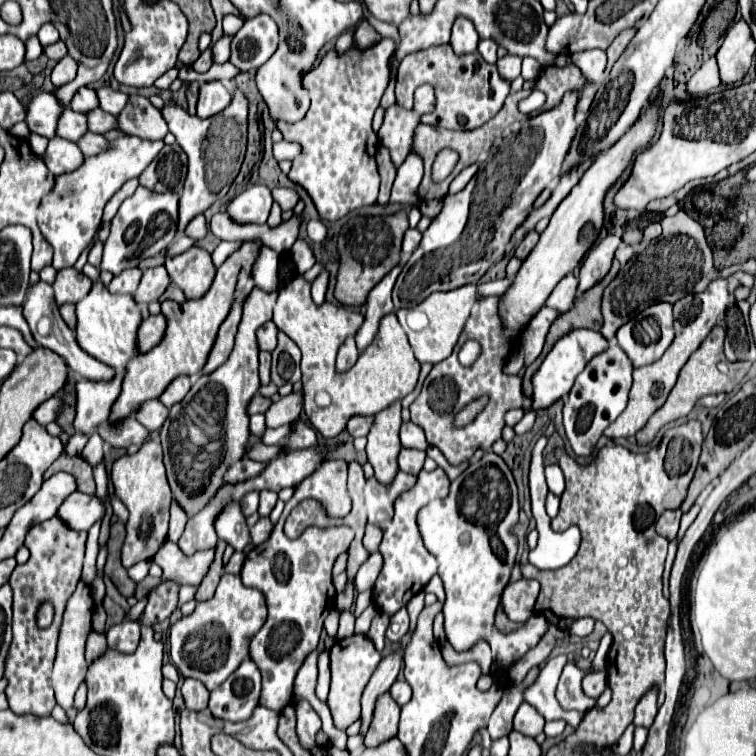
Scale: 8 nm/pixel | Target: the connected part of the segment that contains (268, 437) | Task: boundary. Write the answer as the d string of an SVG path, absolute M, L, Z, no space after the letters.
M284 425L277 429L266 428L266 432L262 437L262 442L266 445L276 445L284 439L284 437L290 432L291 426Z

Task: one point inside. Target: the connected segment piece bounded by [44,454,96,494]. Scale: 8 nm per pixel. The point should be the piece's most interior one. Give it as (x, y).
(78, 466)

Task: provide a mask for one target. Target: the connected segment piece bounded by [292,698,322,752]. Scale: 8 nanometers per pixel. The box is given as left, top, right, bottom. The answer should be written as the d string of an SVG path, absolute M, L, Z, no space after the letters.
M294 698L292 704L296 704L296 716L298 716L298 728L296 730L298 730L300 744L312 752L314 748L318 748L316 736L322 730L320 716L314 712L314 708L306 700L296 700Z

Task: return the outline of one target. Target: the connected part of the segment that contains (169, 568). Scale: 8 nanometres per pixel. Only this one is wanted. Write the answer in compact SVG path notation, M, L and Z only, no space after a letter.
M166 540L152 560L164 570L162 580L176 580L180 584L198 586L204 574L208 572L208 566L214 560L214 550L204 550L194 556L184 556L178 544Z

